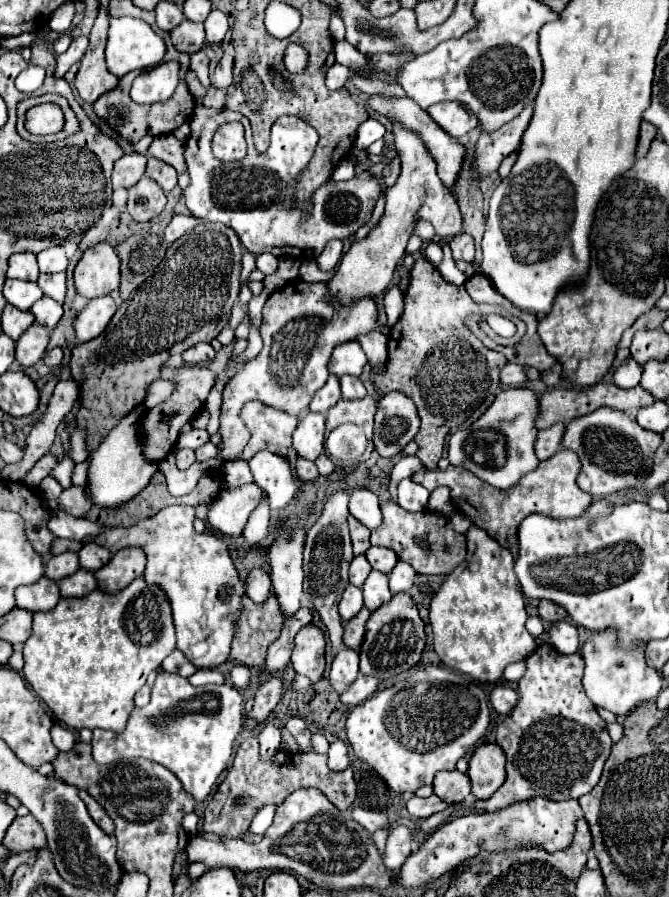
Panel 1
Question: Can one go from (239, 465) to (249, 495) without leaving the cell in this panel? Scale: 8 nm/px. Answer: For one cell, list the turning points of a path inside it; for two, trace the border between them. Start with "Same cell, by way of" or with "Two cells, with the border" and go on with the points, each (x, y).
Two cells, with the border (222, 488), (237, 488), (240, 486), (255, 483)

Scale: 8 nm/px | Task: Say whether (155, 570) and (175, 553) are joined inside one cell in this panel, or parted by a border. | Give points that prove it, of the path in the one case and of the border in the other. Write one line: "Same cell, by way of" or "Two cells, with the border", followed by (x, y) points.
Same cell, by way of (165, 559)

